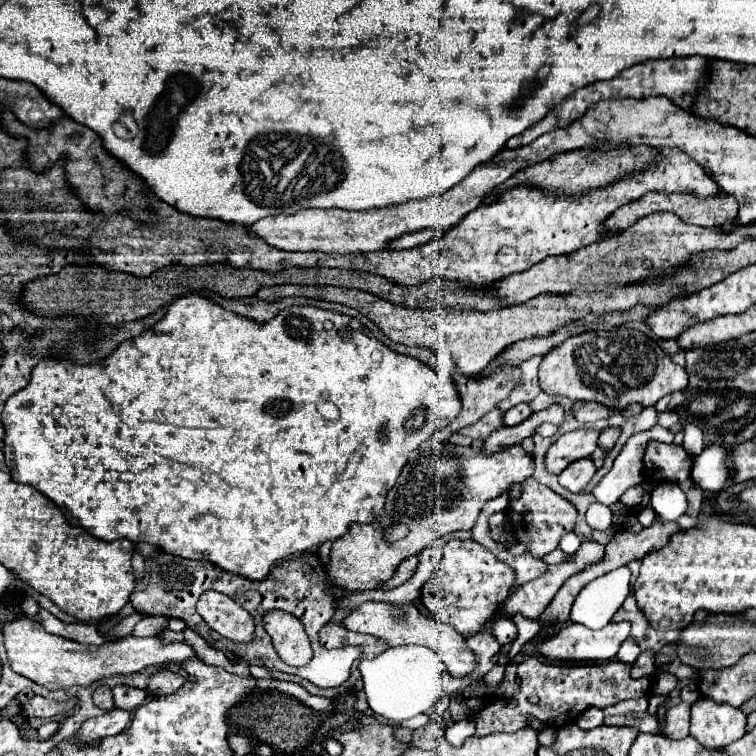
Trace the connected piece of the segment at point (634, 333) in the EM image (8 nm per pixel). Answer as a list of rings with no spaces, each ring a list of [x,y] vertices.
[[[591,330],[567,338],[559,348],[543,358],[539,366],[539,386],[551,396],[565,396],[573,402],[599,402],[605,408],[623,412],[633,402],[643,408],[655,406],[663,396],[687,388],[687,372],[677,366],[653,338],[639,330]]]

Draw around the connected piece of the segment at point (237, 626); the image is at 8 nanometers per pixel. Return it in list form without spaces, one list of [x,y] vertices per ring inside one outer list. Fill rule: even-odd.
[[[205,592],[197,602],[197,612],[209,628],[233,642],[249,642],[253,638],[251,614],[221,592]]]

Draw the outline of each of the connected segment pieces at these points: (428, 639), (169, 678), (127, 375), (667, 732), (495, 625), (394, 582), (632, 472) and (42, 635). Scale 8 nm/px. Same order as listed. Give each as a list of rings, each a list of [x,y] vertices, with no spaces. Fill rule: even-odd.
[[[365,602],[359,608],[355,608],[353,612],[349,612],[343,622],[341,622],[347,630],[351,632],[363,632],[363,634],[371,634],[377,636],[381,640],[385,640],[389,646],[405,646],[405,644],[419,644],[419,646],[427,646],[431,648],[437,656],[441,656],[447,672],[455,678],[461,676],[469,676],[475,666],[477,666],[477,656],[475,652],[467,646],[465,638],[459,636],[459,632],[455,632],[455,628],[439,624],[437,620],[431,620],[427,616],[423,616],[413,604],[383,604],[383,602]],[[397,612],[409,612],[407,618],[399,618]]]
[[[157,670],[155,674],[149,676],[149,692],[157,696],[165,696],[171,692],[177,692],[181,684],[187,682],[183,674],[171,672],[171,670]]]
[[[185,296],[173,302],[155,326],[133,340],[125,340],[101,364],[79,366],[67,358],[43,358],[33,368],[27,388],[15,392],[5,404],[3,454],[13,482],[29,484],[51,498],[61,510],[69,510],[91,536],[107,542],[117,538],[127,538],[133,544],[147,542],[167,554],[209,560],[227,572],[249,580],[263,580],[277,560],[305,552],[325,540],[337,540],[349,532],[353,522],[371,524],[377,520],[387,524],[385,498],[395,486],[409,454],[429,440],[433,432],[457,418],[459,412],[461,400],[453,380],[441,380],[427,364],[389,350],[355,318],[313,306],[293,306],[279,312],[267,324],[257,324],[223,310],[207,298]]]
[[[681,702],[665,712],[665,718],[659,720],[659,734],[667,738],[687,738],[689,736],[689,710],[691,704]]]
[[[495,614],[493,620],[487,624],[487,628],[489,628],[489,626],[493,628],[493,634],[495,634],[495,638],[497,638],[499,644],[509,644],[509,642],[513,642],[515,636],[517,636],[517,628],[515,628],[515,624],[511,622],[511,618],[507,618],[507,616]]]
[[[409,556],[407,560],[403,560],[403,562],[399,564],[397,572],[393,574],[393,578],[391,578],[389,582],[381,584],[381,588],[383,588],[383,590],[389,590],[389,588],[397,588],[397,586],[401,586],[403,582],[407,582],[407,580],[413,576],[415,568],[417,568],[417,556]]]
[[[659,424],[647,432],[633,434],[627,440],[627,444],[623,446],[623,450],[619,452],[619,456],[615,458],[613,468],[607,472],[607,476],[593,490],[595,500],[605,506],[615,504],[627,488],[637,486],[643,480],[643,450],[645,450],[647,442],[658,440],[671,444],[673,439],[673,432],[659,426]]]
[[[21,616],[13,622],[3,624],[1,632],[5,638],[5,648],[7,648],[11,668],[17,674],[29,678],[31,682],[35,682],[47,690],[65,690],[69,686],[89,686],[101,678],[141,672],[143,668],[153,666],[153,664],[185,662],[185,660],[193,658],[191,646],[187,646],[183,642],[163,644],[159,636],[149,636],[149,638],[125,636],[119,642],[107,642],[103,646],[79,644],[79,642],[45,632],[41,622],[37,622],[29,616]]]

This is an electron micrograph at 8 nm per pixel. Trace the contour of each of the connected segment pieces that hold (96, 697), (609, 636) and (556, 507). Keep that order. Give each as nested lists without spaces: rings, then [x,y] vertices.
[[[99,686],[93,692],[93,704],[103,708],[103,710],[111,710],[113,708],[113,696],[111,696],[111,688],[107,686]]]
[[[621,622],[621,624],[607,624],[603,630],[589,630],[583,624],[571,624],[565,626],[549,636],[545,636],[545,640],[541,640],[533,652],[537,656],[541,656],[545,662],[609,662],[615,658],[619,646],[629,638],[629,630],[631,624],[629,622]]]
[[[529,478],[527,484],[521,486],[519,498],[515,498],[515,500],[511,500],[511,504],[507,504],[505,514],[511,522],[513,538],[517,542],[525,544],[527,552],[531,552],[533,556],[545,556],[545,554],[553,552],[559,546],[559,538],[563,534],[573,530],[577,510],[565,498],[561,498],[559,494],[555,494],[547,486],[539,484],[535,478]]]

